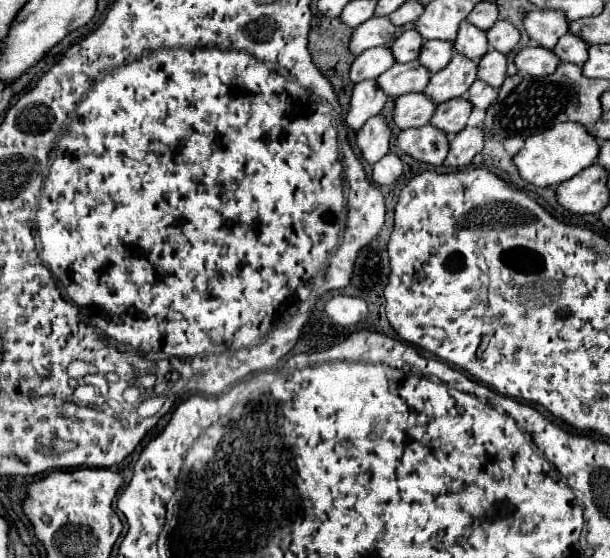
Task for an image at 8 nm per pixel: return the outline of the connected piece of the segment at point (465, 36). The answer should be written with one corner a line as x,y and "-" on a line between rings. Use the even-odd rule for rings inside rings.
468,20
462,22
458,30
458,38
454,40
454,50
462,52
464,56
470,56
472,60
480,60
490,50
486,32
476,28

